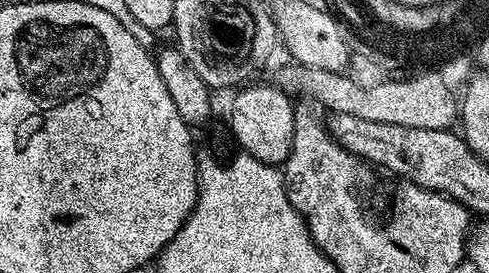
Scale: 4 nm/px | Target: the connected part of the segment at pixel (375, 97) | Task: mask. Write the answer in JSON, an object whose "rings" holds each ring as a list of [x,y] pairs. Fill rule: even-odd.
{"rings":[[[296,63],[289,66],[275,78],[276,84],[284,93],[297,99],[316,101],[322,110],[329,113],[338,113],[343,109],[343,115],[355,115],[355,119],[367,119],[371,123],[399,123],[399,127],[431,127],[432,129],[453,129],[458,124],[459,105],[449,101],[449,94],[441,83],[441,73],[435,77],[423,77],[420,81],[406,82],[404,85],[385,85],[372,89],[368,85],[365,89],[358,89],[356,85],[349,84],[338,73],[321,71],[319,67],[307,67]]]}

